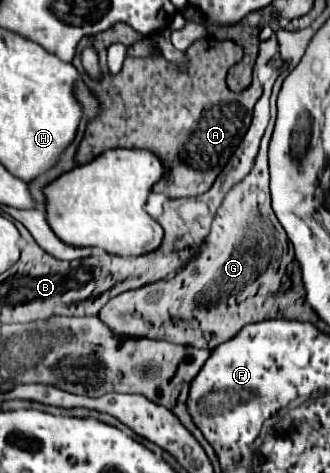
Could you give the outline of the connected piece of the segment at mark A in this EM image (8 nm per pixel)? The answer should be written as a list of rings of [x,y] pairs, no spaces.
[[[117,23],[95,37],[83,37],[79,41],[77,53],[71,61],[73,67],[83,73],[79,59],[81,47],[93,45],[97,51],[101,51],[103,79],[91,81],[87,75],[83,77],[85,85],[99,99],[101,113],[87,123],[85,135],[75,153],[75,163],[89,163],[103,151],[117,147],[147,149],[161,157],[165,167],[165,175],[155,183],[153,193],[163,193],[171,199],[203,195],[213,185],[249,127],[251,109],[261,97],[263,89],[257,79],[257,69],[253,73],[253,83],[245,91],[233,93],[227,87],[225,77],[229,67],[241,61],[243,49],[233,41],[205,37],[187,49],[185,69],[175,63],[167,63],[165,57],[153,53],[147,57],[147,61],[127,57],[119,75],[109,73],[105,61],[109,45],[123,43],[125,47],[131,47],[135,41],[139,41],[139,37],[145,35],[137,33],[127,23]]]

